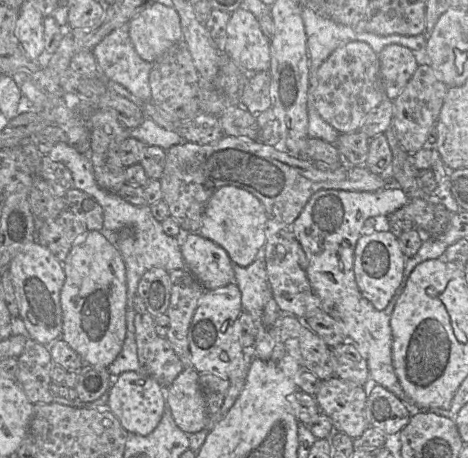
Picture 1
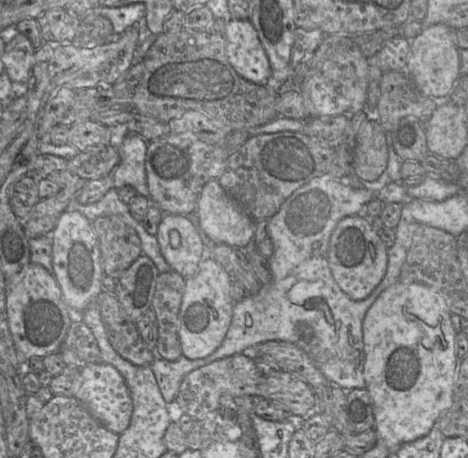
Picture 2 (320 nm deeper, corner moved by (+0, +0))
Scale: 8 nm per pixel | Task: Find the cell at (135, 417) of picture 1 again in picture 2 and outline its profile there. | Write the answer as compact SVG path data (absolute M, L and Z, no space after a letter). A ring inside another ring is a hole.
M103 362L87 364L80 371L82 384L74 397L107 429L121 434L128 428L133 412L132 398L123 376L114 366Z

